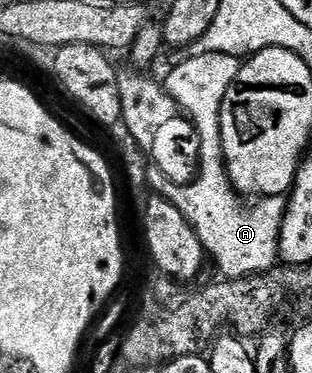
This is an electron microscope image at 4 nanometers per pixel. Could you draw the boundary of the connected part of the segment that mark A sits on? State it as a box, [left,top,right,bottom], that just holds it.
[162,53,284,279]

